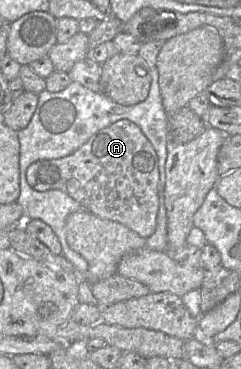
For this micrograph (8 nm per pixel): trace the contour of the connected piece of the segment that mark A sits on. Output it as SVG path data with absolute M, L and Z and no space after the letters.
M127 119L99 130L66 157L32 163L27 169L26 179L34 190L61 190L92 214L123 224L145 239L156 229L158 158L141 129Z

